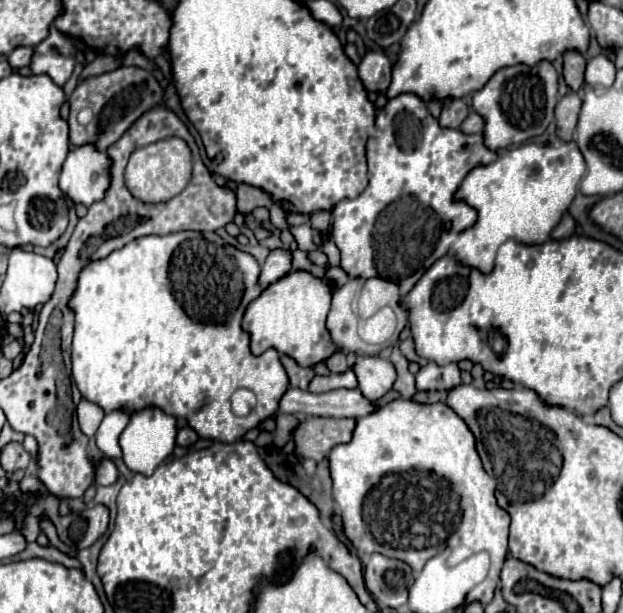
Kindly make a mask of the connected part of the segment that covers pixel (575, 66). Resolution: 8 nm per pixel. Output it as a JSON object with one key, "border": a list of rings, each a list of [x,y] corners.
{"border":[[[567,50],[567,54],[563,54],[563,78],[571,90],[579,90],[583,86],[585,66],[587,60],[577,50]]]}

